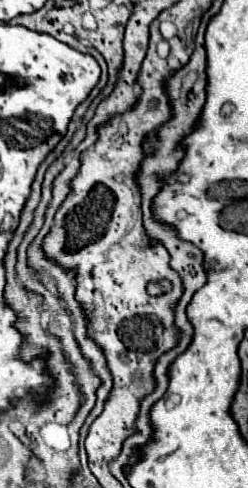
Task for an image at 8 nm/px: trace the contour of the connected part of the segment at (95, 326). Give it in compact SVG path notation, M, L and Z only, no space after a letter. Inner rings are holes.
M160 19L150 27L148 53L136 79L140 87L136 105L100 125L92 149L80 153L80 169L70 181L70 193L58 207L50 233L42 241L46 259L66 271L76 271L76 301L90 319L88 337L104 351L116 387L120 383L132 383L132 407L138 407L136 403L154 389L154 361L176 345L178 331L172 315L182 295L180 277L168 265L168 251L144 239L140 191L136 179L132 179L136 167L140 167L140 159L144 159L142 137L160 127L160 123L166 123L168 115L172 115L168 111L168 97L164 95L164 75L172 75L172 71L188 61L188 49L172 49L168 61L148 61L158 59L156 45L162 39L158 25ZM102 251L112 251L104 261L104 269Z

